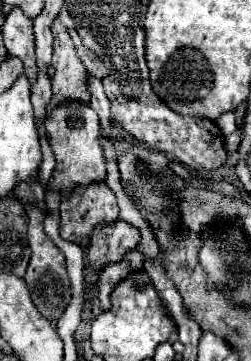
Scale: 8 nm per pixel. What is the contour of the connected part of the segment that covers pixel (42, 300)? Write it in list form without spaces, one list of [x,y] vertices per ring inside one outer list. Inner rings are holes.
[[[27,206],[27,216],[29,216],[29,246],[31,246],[31,262],[25,274],[27,286],[31,288],[31,296],[35,300],[35,306],[39,312],[43,312],[43,318],[57,322],[61,314],[65,312],[67,304],[71,302],[71,286],[69,286],[69,276],[65,270],[65,254],[47,238],[43,230],[43,220],[45,214],[39,208]]]

